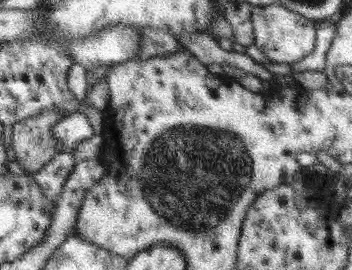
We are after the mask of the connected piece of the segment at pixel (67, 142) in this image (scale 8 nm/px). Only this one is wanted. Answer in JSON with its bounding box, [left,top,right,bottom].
[51,111,96,153]

